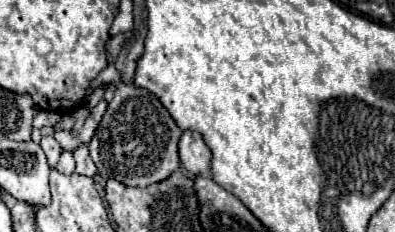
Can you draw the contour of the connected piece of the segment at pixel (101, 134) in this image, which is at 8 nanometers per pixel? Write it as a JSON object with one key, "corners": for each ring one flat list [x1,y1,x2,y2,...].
{"corners":[[113,63,99,73,99,77,91,83,91,89,95,85,109,83,117,85,115,97,109,103,97,127,97,133,89,143,89,153,93,163,97,165,97,171,105,179,121,181,127,187,149,187,167,179,175,169,181,167,177,155,177,141,181,129,151,91,135,87,131,81,125,83]]}

